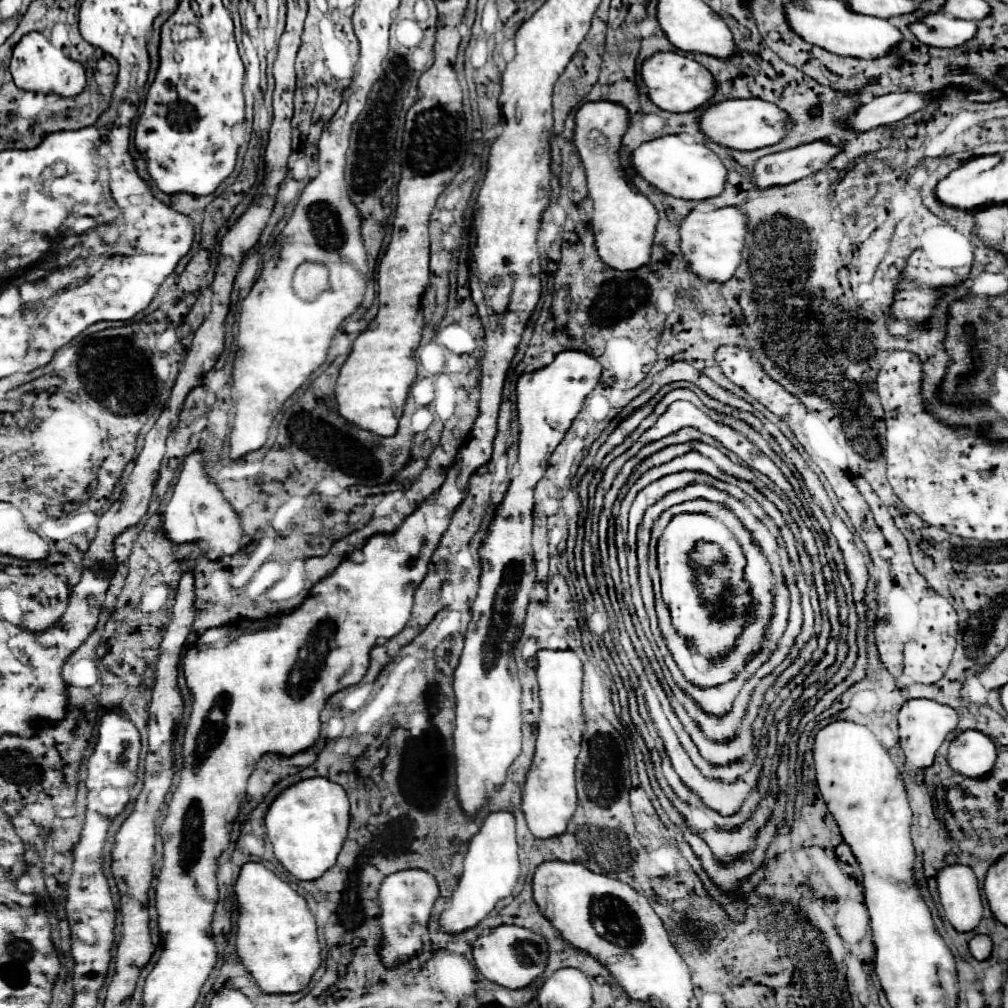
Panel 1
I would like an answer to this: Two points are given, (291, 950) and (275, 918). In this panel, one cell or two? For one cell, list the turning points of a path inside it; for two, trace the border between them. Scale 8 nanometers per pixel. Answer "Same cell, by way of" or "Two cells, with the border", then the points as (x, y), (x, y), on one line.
Same cell, by way of (282, 934)

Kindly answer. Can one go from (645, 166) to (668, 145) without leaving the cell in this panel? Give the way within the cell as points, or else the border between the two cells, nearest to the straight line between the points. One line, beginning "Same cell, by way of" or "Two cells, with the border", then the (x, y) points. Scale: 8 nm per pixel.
Same cell, by way of (655, 154)

